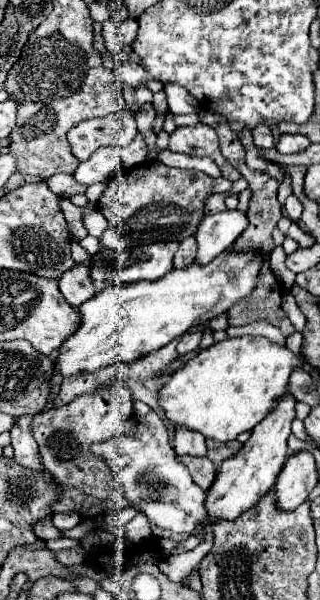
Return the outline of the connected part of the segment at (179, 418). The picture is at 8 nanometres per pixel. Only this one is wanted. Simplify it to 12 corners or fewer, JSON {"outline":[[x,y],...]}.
{"outline":[[267,337],[199,351],[161,389],[173,425],[251,431],[303,359]]}

